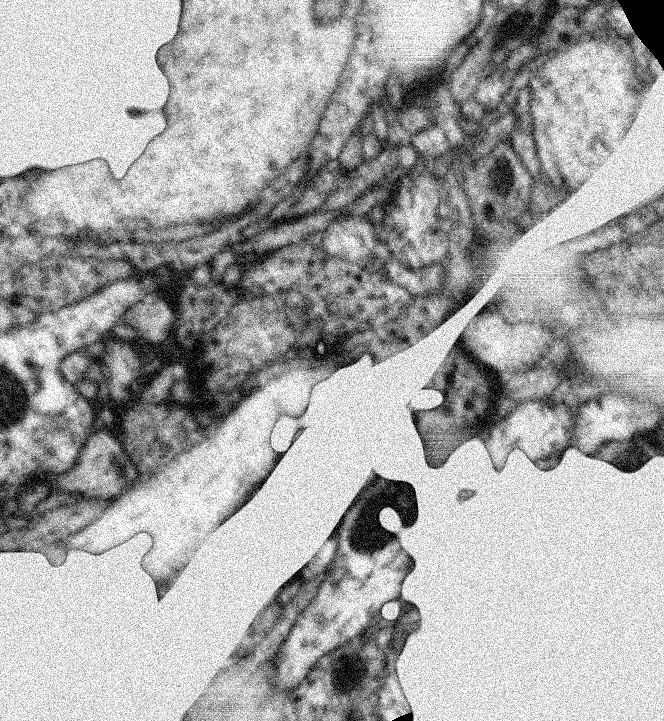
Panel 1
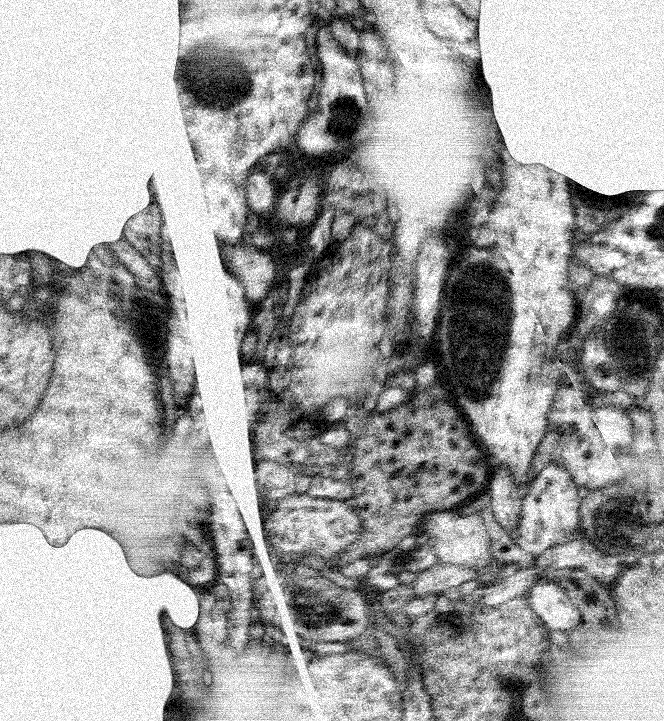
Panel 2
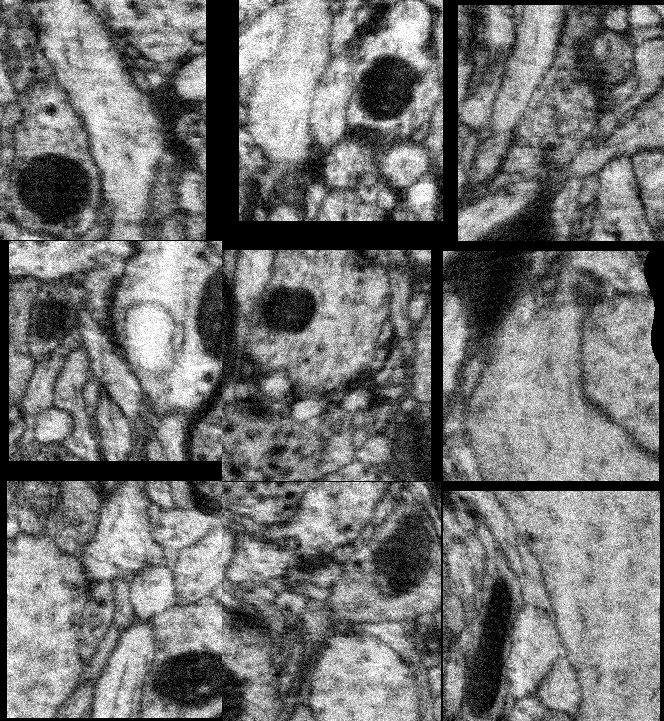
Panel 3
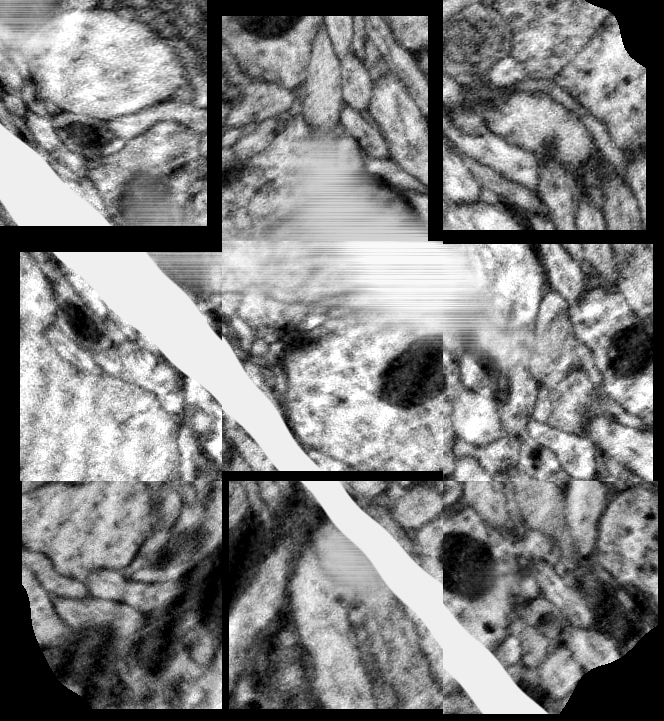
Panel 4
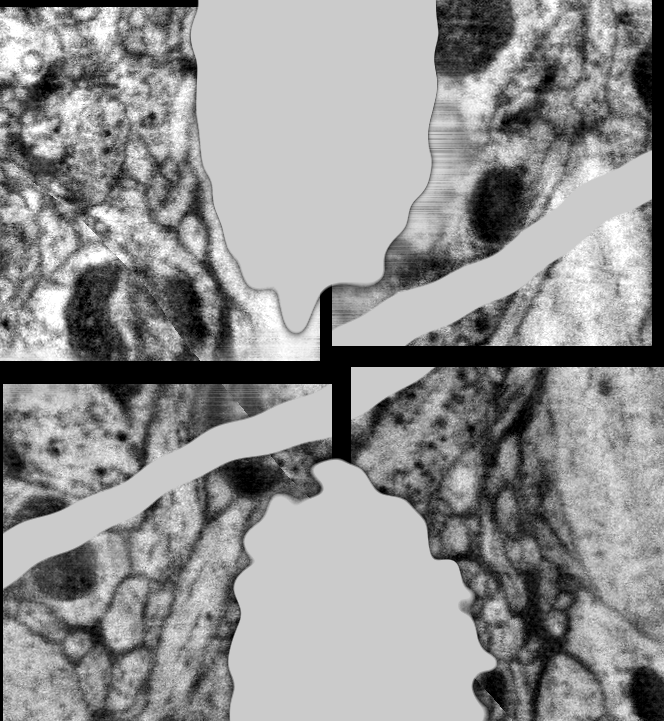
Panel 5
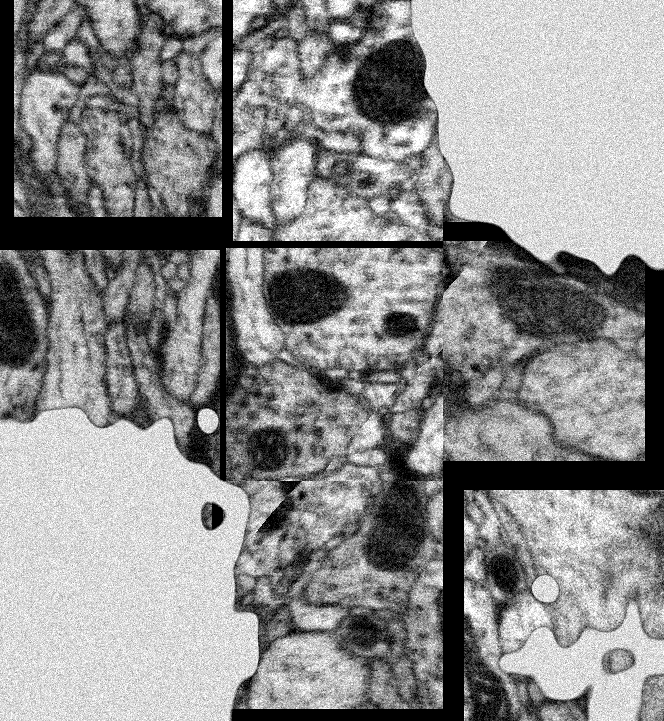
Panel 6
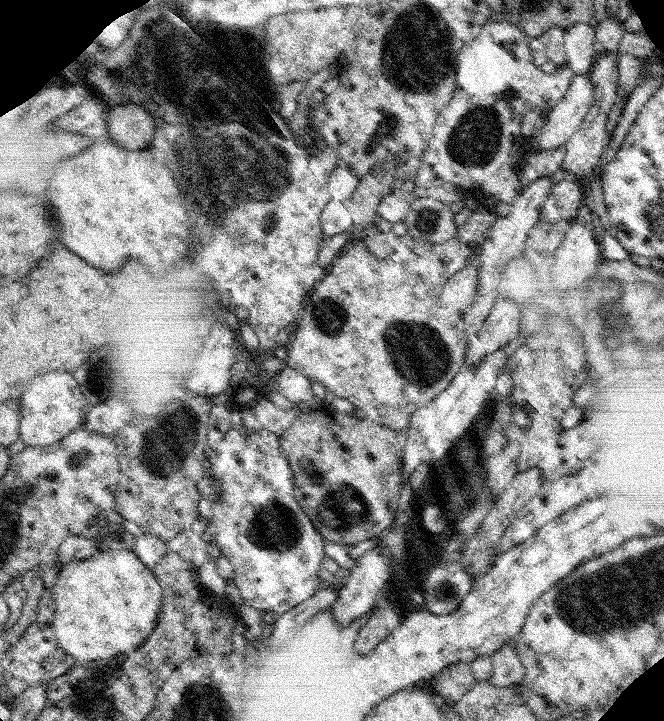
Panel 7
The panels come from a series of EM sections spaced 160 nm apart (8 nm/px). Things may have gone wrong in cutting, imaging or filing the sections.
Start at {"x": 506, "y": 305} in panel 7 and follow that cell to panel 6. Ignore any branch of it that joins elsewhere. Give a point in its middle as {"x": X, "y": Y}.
{"x": 180, "y": 363}

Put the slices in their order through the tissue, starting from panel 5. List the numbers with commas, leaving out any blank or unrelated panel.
5, 1, 2, 3, 4, 6, 7

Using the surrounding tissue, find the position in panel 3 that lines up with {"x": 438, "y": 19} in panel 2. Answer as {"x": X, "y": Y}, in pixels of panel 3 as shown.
{"x": 262, "y": 32}

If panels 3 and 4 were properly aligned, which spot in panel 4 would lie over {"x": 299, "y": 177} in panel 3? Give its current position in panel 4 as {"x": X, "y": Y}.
{"x": 473, "y": 457}

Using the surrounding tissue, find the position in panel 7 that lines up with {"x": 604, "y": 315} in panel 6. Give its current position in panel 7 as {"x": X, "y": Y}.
{"x": 174, "y": 126}

